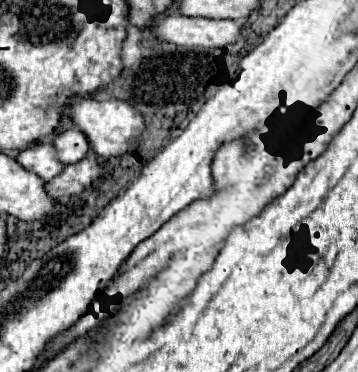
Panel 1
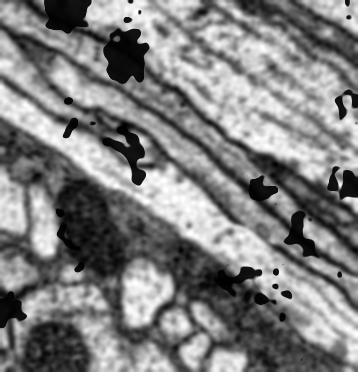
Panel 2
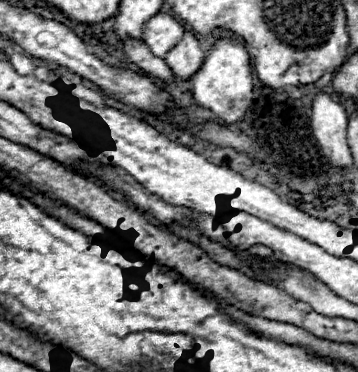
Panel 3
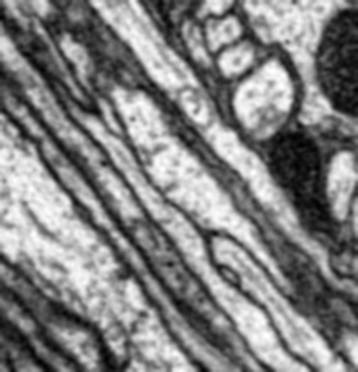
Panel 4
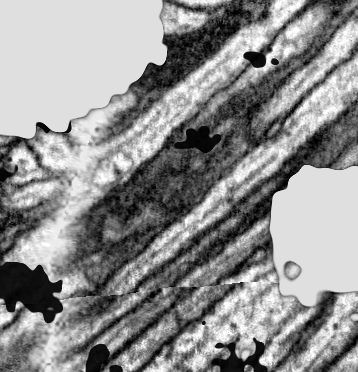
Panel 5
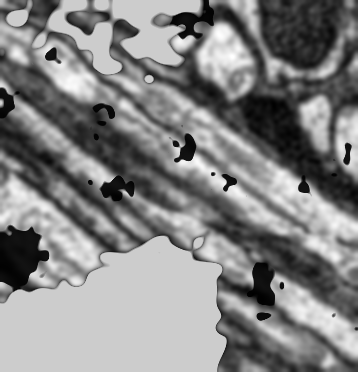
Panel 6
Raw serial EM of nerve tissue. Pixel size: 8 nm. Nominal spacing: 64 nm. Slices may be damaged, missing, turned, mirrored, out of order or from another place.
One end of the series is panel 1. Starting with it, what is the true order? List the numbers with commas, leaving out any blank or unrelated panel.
1, 2, 3, 4, 5, 6

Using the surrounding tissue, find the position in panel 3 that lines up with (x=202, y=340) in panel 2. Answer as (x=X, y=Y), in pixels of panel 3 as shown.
(x=160, y=52)

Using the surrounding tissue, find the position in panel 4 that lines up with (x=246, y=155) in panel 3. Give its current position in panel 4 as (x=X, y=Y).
(x=253, y=183)

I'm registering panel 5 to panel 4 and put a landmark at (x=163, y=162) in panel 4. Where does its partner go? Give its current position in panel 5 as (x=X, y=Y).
(x=169, y=197)

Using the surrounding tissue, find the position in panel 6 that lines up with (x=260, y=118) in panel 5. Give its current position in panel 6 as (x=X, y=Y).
(x=270, y=244)

